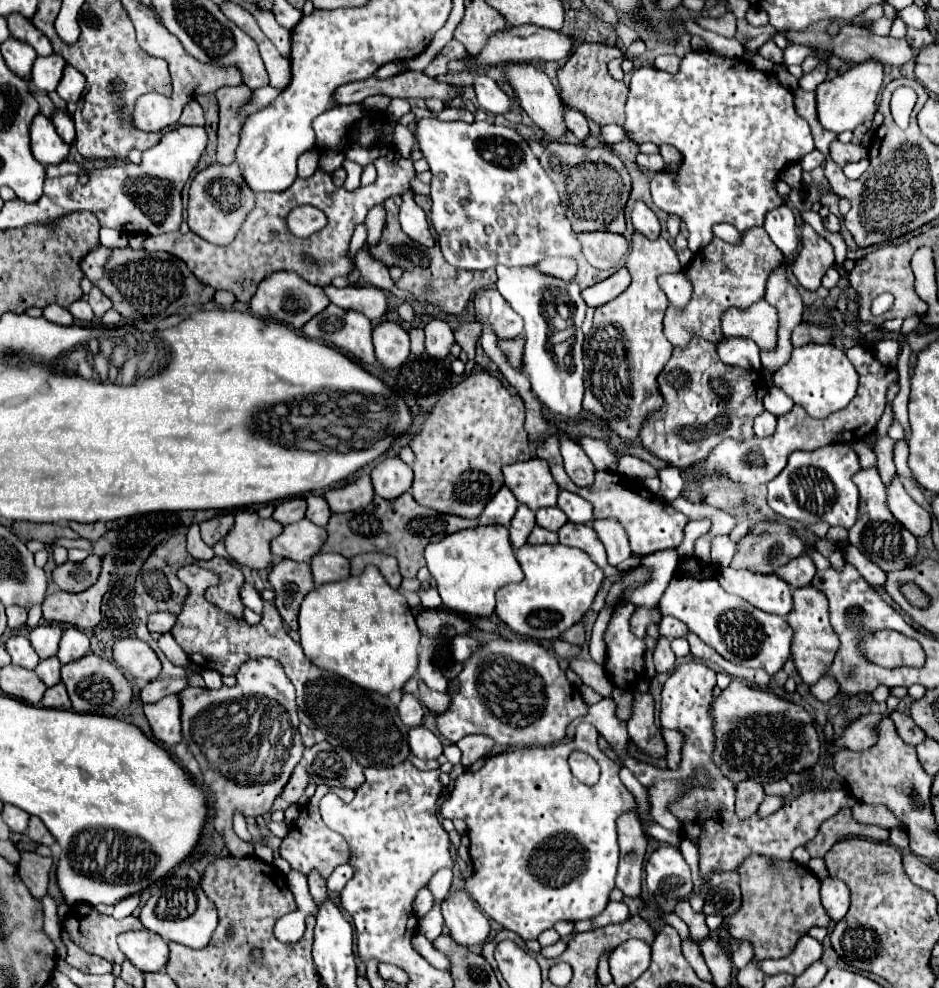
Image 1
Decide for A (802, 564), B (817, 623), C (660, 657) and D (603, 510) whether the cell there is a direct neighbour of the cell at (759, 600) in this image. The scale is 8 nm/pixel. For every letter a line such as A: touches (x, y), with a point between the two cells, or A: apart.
A: touches (784, 580)
B: touches (792, 601)
C: apart
D: apart

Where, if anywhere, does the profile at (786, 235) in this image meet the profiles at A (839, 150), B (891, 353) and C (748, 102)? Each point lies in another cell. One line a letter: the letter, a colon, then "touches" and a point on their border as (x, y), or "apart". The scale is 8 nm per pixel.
A: apart
B: apart
C: touches (770, 210)

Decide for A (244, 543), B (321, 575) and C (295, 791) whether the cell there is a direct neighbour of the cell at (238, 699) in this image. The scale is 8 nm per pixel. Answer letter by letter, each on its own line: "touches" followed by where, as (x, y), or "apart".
A: apart
B: apart
C: touches (289, 779)

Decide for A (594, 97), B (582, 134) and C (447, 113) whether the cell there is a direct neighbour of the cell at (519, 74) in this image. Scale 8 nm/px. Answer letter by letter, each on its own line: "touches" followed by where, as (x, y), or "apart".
A: touches (561, 99)
B: touches (564, 120)
C: apart

